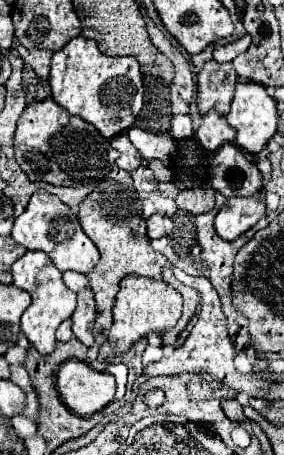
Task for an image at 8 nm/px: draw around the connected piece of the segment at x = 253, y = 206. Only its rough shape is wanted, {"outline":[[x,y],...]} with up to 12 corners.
{"outline":[[254,196],[230,198],[220,208],[216,234],[234,240],[266,212]]}

